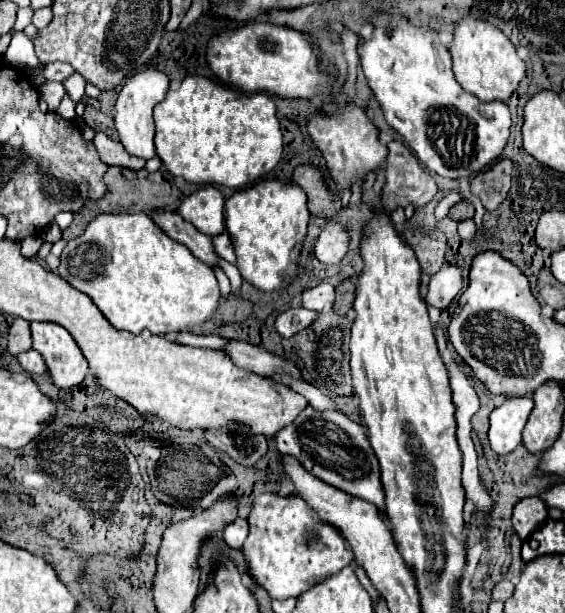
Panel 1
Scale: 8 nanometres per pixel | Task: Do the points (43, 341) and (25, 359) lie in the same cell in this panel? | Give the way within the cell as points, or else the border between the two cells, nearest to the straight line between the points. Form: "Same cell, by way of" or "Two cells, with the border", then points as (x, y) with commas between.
Two cells, with the border (33, 349), (37, 353), (40, 353), (41, 357), (44, 359), (44, 362), (48, 367), (49, 373), (51, 374), (50, 382)

